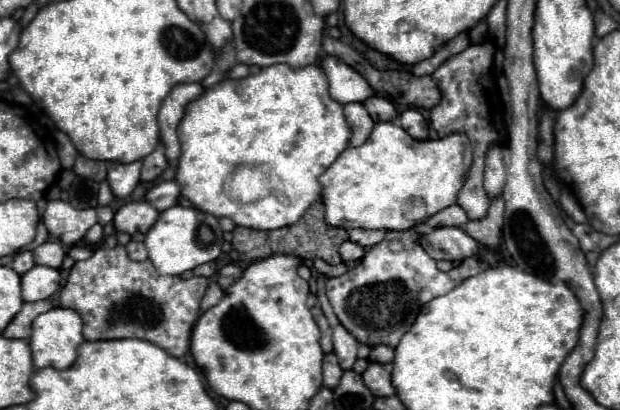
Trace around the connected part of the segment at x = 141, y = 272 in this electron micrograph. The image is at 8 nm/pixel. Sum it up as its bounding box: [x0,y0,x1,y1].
[59,246,209,358]

